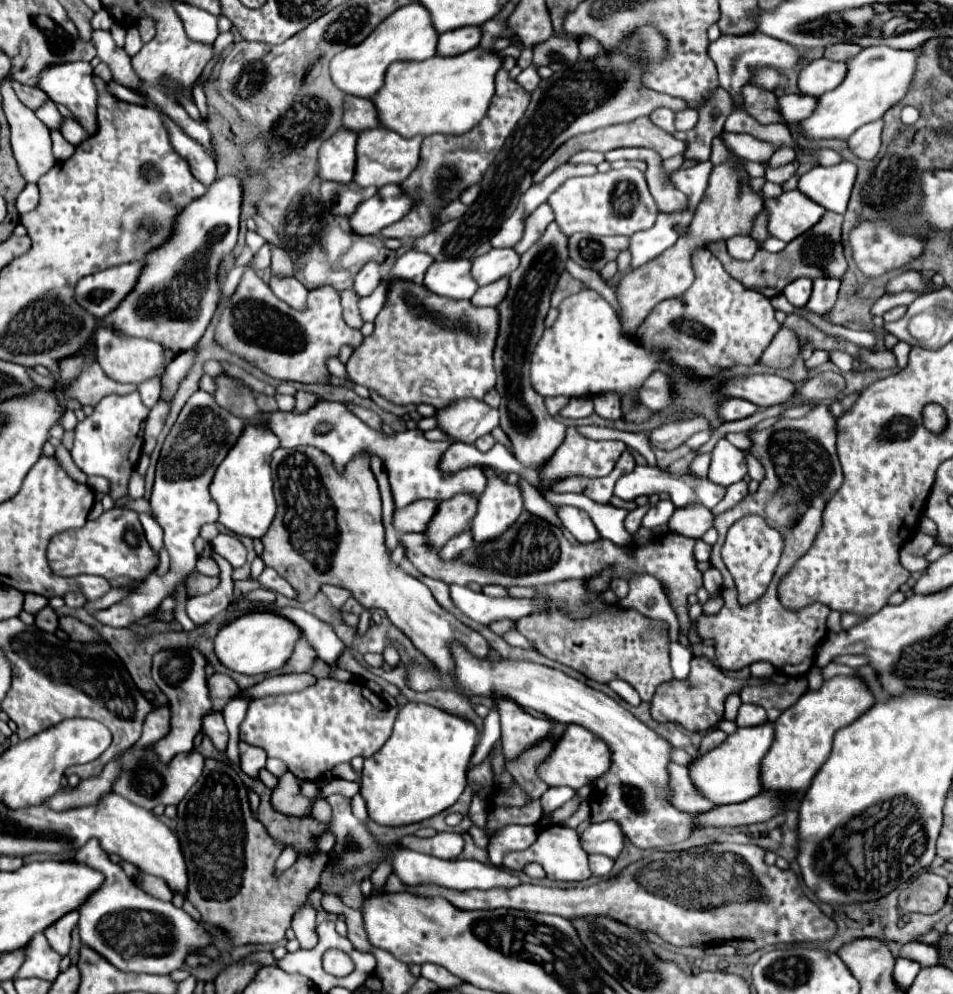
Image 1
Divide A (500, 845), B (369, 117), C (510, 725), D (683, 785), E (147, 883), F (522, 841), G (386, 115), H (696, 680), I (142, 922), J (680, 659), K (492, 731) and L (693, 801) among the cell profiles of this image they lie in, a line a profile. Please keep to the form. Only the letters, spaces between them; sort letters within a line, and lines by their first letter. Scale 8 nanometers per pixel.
A F
B
C
D L
E
G
H
I
J
K

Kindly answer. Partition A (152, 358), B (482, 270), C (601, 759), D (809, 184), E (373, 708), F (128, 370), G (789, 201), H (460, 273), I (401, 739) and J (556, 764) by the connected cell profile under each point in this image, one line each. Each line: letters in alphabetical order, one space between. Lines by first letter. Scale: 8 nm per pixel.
A F
B
C J
D
E
G
H
I

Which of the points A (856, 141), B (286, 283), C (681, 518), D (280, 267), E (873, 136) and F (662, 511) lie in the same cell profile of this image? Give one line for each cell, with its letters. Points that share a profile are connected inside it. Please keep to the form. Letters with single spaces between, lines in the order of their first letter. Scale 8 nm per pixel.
A E
B
C
D
F

